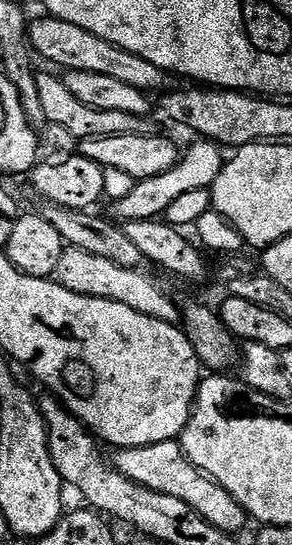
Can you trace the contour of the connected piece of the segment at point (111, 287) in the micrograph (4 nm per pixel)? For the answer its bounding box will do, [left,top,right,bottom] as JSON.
[54,245,182,325]

